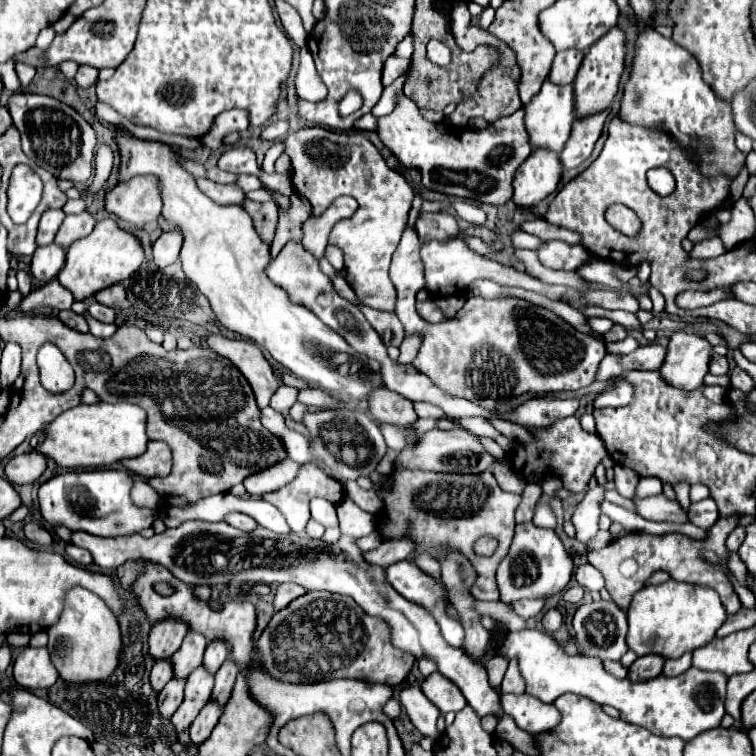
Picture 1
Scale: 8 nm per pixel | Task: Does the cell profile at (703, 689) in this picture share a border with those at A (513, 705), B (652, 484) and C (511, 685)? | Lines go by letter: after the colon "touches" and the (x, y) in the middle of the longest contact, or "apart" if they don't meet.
A: touches (537, 698)
B: apart
C: touches (520, 673)

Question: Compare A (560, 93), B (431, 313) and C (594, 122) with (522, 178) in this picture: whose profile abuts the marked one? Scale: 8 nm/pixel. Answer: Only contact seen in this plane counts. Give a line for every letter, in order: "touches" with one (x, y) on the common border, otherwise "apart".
A: touches (547, 148)
B: apart
C: touches (560, 162)

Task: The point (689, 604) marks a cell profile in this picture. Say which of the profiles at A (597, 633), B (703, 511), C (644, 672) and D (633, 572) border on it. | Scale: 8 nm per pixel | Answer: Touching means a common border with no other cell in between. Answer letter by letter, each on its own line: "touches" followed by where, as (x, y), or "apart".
A: touches (627, 631)
B: apart
C: touches (654, 653)
D: touches (705, 585)

